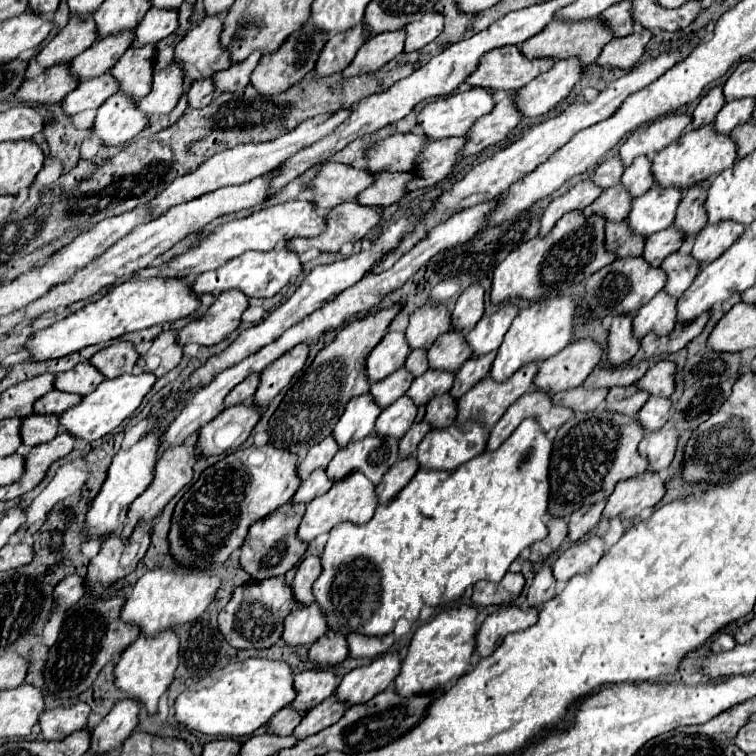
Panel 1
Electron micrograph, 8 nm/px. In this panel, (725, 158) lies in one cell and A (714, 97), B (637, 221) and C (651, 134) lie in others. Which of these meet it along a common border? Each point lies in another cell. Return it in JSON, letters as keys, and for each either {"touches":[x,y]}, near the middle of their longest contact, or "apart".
{"A":{"touches":[701,125]},"B":{"touches":[668,186]},"C":{"touches":[672,142]}}

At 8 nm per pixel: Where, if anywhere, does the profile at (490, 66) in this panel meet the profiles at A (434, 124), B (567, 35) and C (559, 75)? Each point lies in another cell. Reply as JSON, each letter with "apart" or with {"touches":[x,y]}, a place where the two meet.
{"A":{"touches":[482,87]},"B":{"touches":[533,59]},"C":{"touches":[535,77]}}

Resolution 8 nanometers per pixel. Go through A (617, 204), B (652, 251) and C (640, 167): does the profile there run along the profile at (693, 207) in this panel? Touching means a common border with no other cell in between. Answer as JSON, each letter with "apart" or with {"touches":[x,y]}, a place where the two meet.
{"A":"apart","B":{"touches":[681,231]},"C":"apart"}

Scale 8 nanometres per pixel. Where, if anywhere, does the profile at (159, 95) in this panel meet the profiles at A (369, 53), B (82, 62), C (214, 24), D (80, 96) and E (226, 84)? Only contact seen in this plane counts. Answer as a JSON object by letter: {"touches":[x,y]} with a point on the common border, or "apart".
{"A":"apart","B":"apart","C":{"touches":[180,67]},"D":"apart","E":"apart"}

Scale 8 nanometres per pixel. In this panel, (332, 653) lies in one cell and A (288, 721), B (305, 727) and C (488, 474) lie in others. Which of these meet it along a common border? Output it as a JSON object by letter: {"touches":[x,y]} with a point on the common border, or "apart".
{"A":"apart","B":"apart","C":{"touches":[337,631]}}

